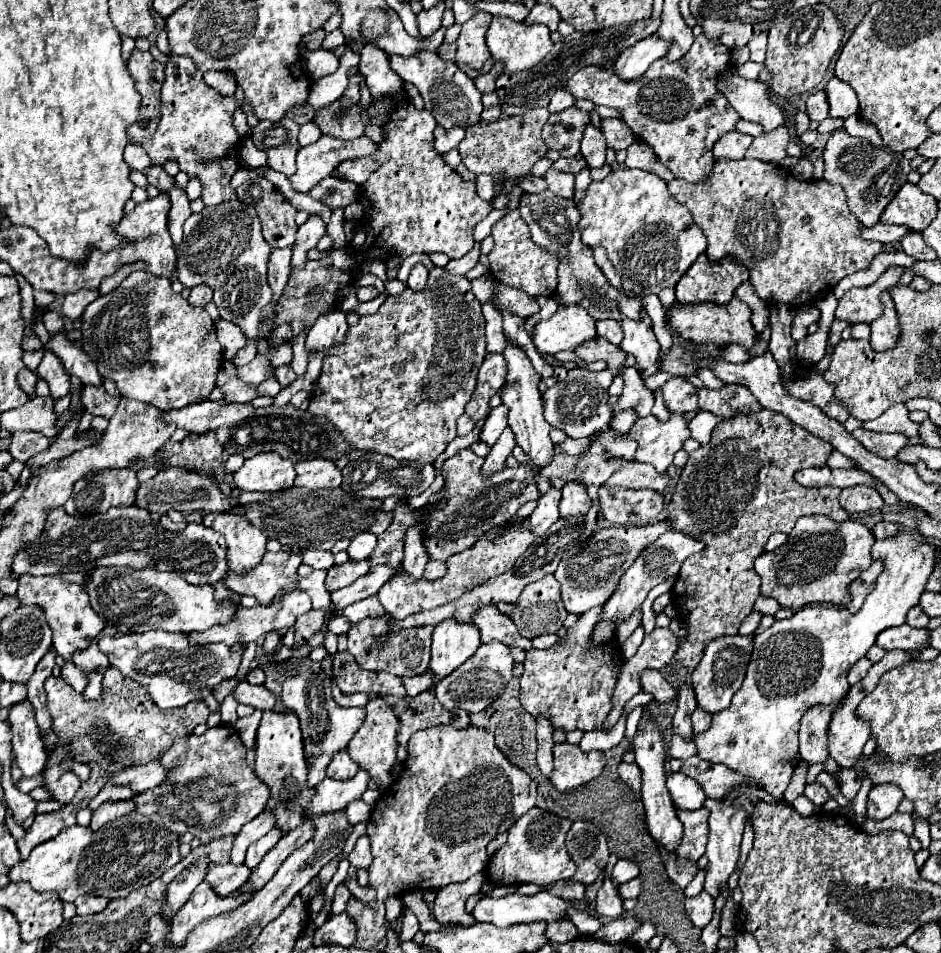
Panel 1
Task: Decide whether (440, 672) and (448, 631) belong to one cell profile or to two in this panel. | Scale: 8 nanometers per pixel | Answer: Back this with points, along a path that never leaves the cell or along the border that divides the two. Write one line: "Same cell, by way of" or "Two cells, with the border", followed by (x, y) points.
Same cell, by way of (447, 662)

